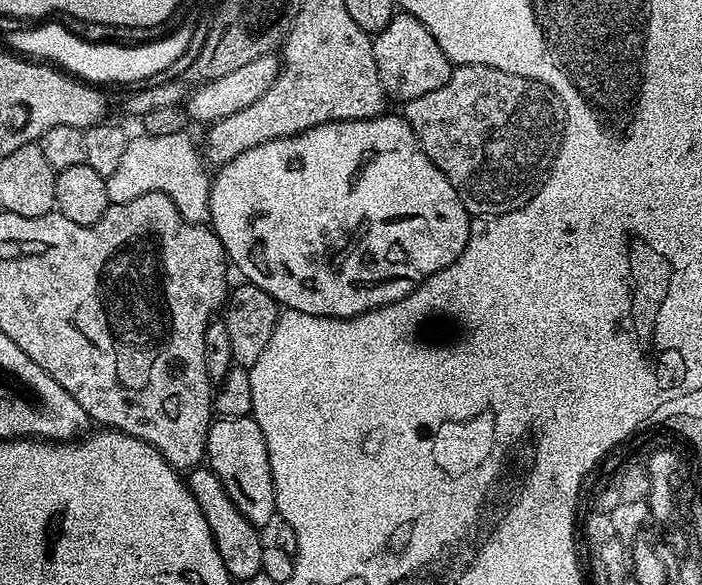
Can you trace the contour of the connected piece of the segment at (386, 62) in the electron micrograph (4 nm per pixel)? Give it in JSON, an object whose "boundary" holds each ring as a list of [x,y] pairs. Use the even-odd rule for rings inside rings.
{"boundary":[[[403,10],[397,11],[392,21],[382,31],[375,33],[372,49],[374,62],[378,65],[378,78],[385,93],[399,102],[422,98],[422,94],[430,94],[430,90],[446,86],[454,67],[442,46],[438,46],[434,34],[430,34],[430,30],[426,30],[418,18]]]}

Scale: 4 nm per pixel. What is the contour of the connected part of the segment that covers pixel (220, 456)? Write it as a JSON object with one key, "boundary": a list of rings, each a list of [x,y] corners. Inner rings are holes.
{"boundary":[[[221,416],[213,419],[208,431],[207,467],[222,482],[226,494],[230,494],[230,502],[238,506],[238,510],[250,523],[263,526],[277,519],[276,491],[274,478],[270,470],[270,458],[266,450],[266,438],[262,438],[262,430],[258,422],[251,416],[230,418]]]}

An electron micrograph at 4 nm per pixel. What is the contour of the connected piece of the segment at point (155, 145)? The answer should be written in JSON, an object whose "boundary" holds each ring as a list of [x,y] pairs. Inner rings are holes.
{"boundary":[[[185,131],[178,134],[158,134],[129,139],[114,173],[107,176],[106,194],[114,204],[130,202],[142,194],[161,192],[171,197],[184,220],[205,223],[209,218],[211,177],[206,174],[199,147]]]}

